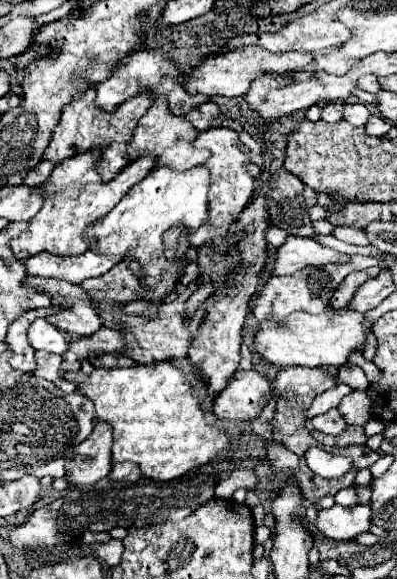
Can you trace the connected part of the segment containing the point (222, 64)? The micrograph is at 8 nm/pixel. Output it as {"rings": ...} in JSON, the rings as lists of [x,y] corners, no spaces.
{"rings":[[[244,47],[238,51],[208,57],[202,65],[194,67],[190,75],[180,77],[180,81],[184,81],[184,89],[188,89],[188,93],[202,93],[208,97],[216,97],[216,95],[244,97],[252,81],[258,79],[260,75],[290,75],[304,69],[312,61],[314,61],[314,55],[308,55],[308,53],[274,53],[272,55],[260,47]]]}

